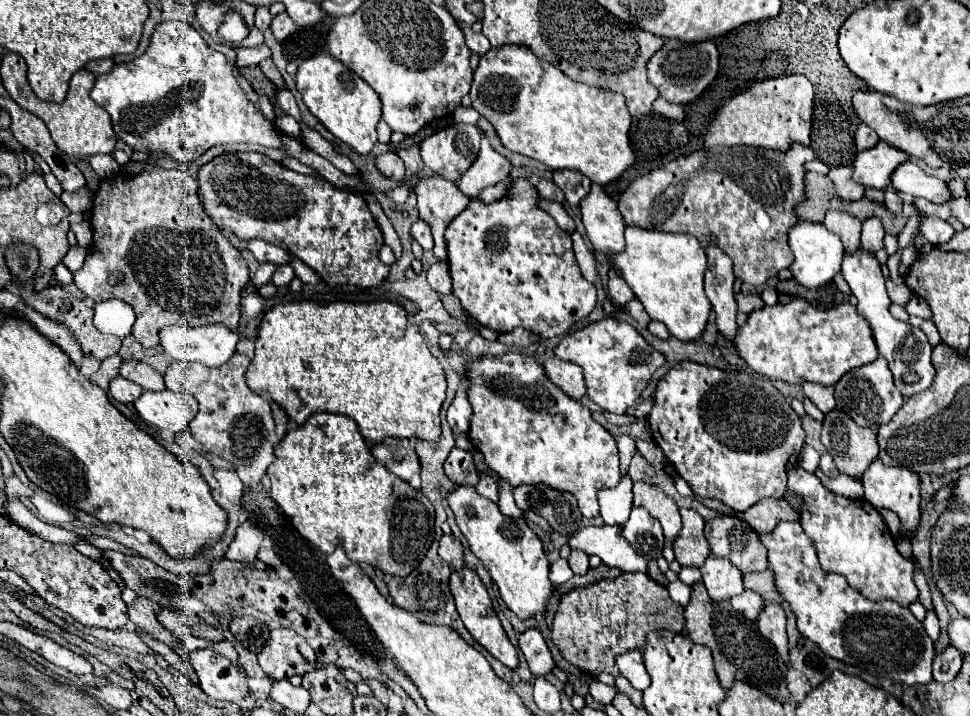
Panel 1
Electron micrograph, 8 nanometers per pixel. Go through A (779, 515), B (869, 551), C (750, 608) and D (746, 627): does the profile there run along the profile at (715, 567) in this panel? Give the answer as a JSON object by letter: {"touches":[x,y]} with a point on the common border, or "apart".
{"A":"apart","B":"apart","C":{"touches":[737,594]},"D":{"touches":[707,592]}}

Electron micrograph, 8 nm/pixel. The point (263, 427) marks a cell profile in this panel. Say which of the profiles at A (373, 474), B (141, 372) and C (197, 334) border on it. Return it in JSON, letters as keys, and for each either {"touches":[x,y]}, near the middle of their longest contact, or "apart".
{"A":{"touches":[274,456]},"B":{"touches":[164,381]},"C":{"touches":[205,364]}}

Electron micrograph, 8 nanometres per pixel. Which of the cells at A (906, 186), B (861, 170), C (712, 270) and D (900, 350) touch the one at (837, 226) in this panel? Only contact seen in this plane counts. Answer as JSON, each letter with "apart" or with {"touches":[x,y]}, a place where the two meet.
{"A":"apart","B":"apart","C":"apart","D":{"touches":[853,252]}}

